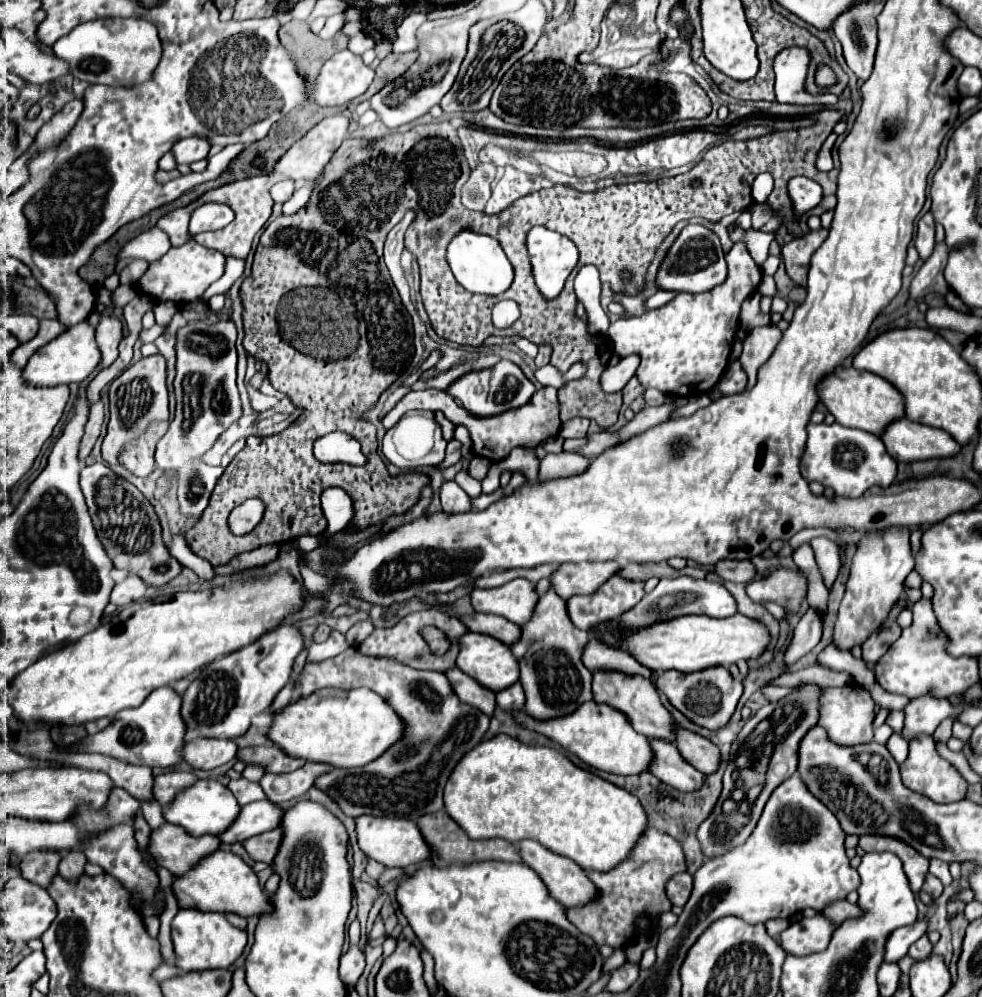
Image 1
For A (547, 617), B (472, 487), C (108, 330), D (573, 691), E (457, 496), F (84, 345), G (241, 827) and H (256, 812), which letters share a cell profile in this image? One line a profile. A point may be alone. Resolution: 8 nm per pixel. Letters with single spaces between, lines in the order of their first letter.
A D
B
C
E
F
G H

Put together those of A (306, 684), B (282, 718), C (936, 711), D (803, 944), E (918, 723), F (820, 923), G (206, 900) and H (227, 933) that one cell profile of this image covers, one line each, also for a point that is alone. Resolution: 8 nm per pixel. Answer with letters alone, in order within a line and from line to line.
A
B
C E
D F
G
H

